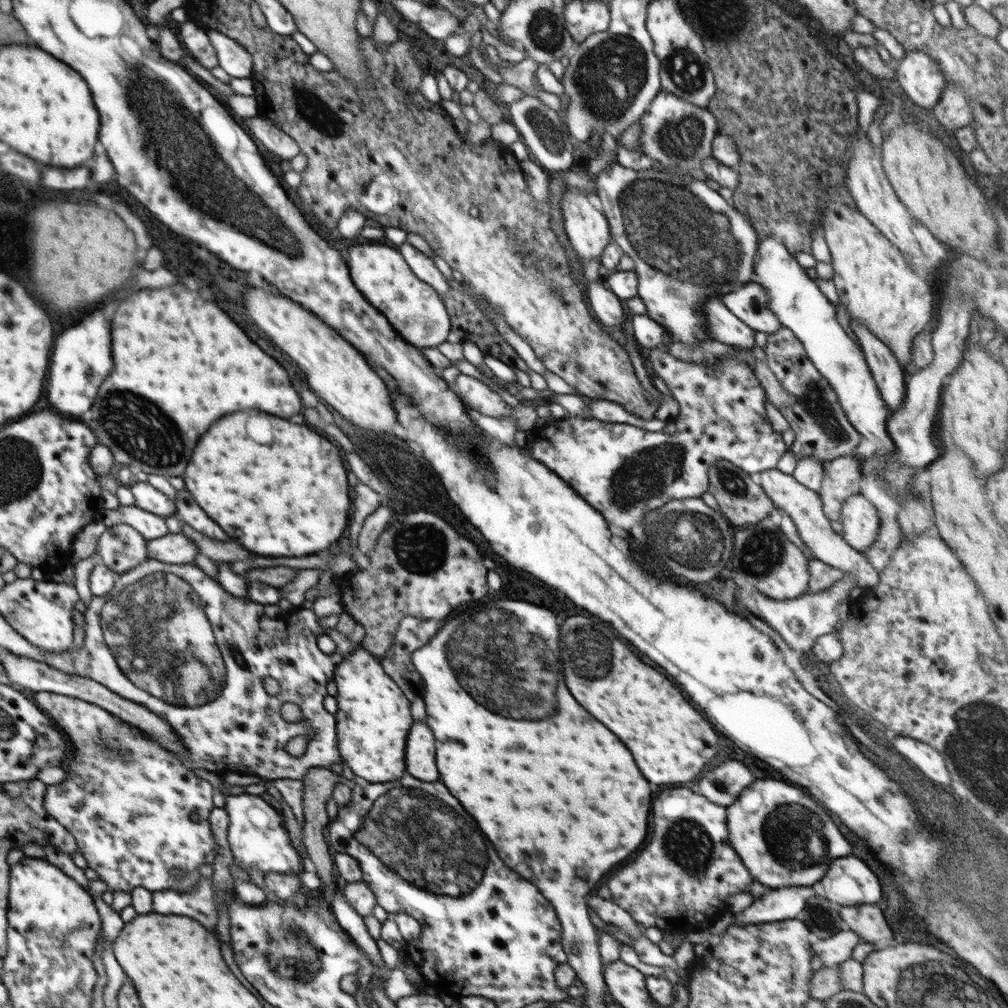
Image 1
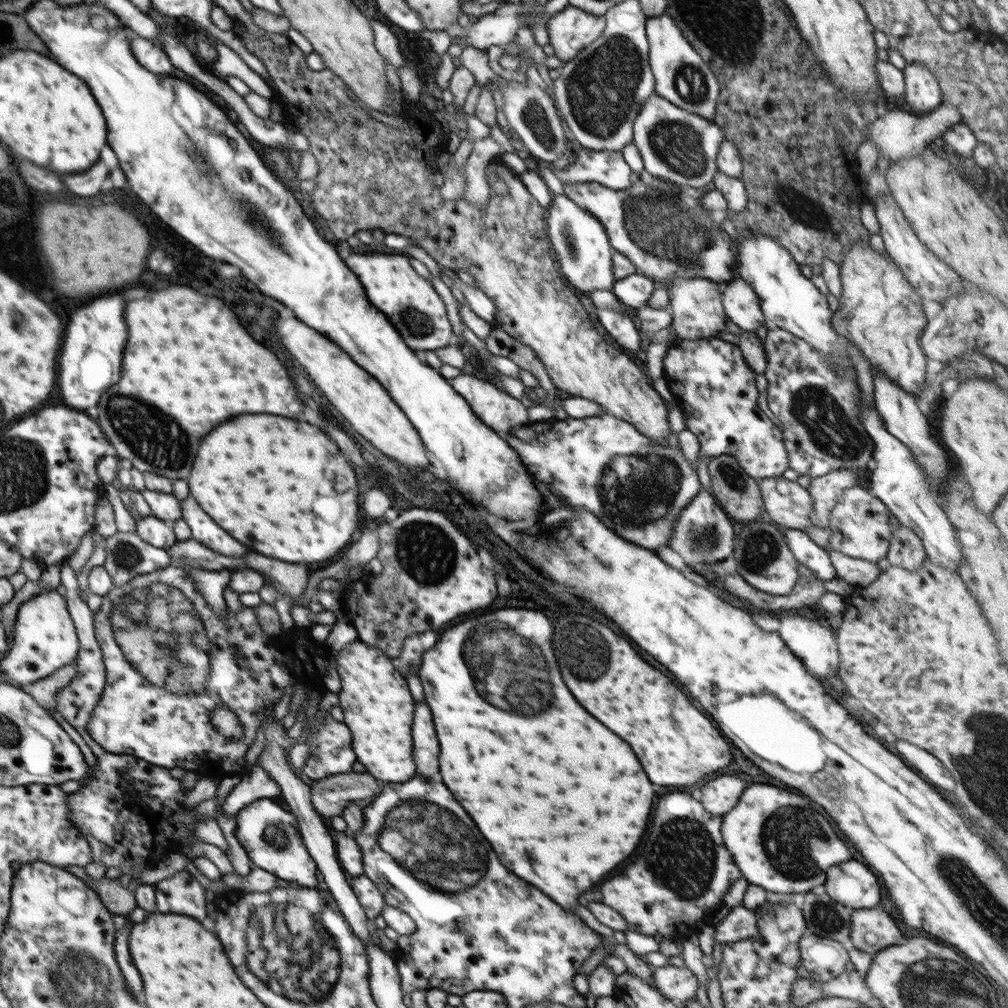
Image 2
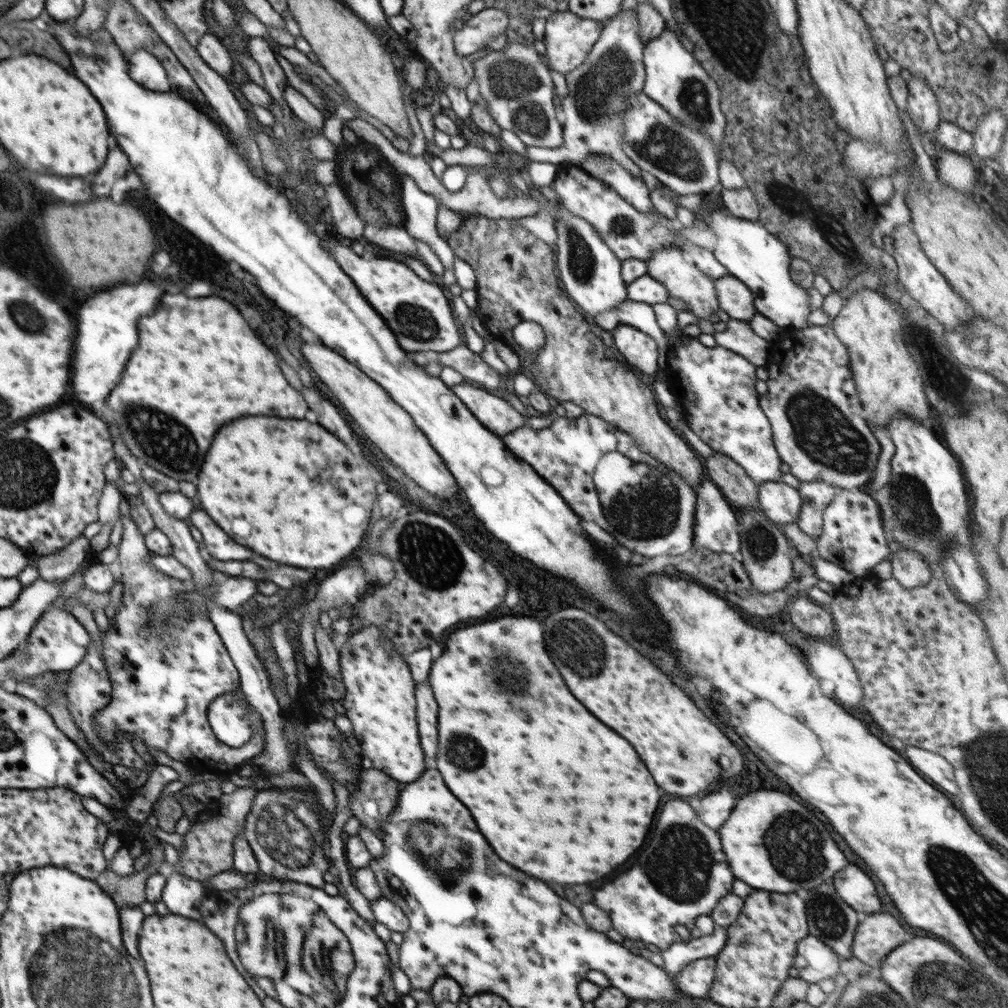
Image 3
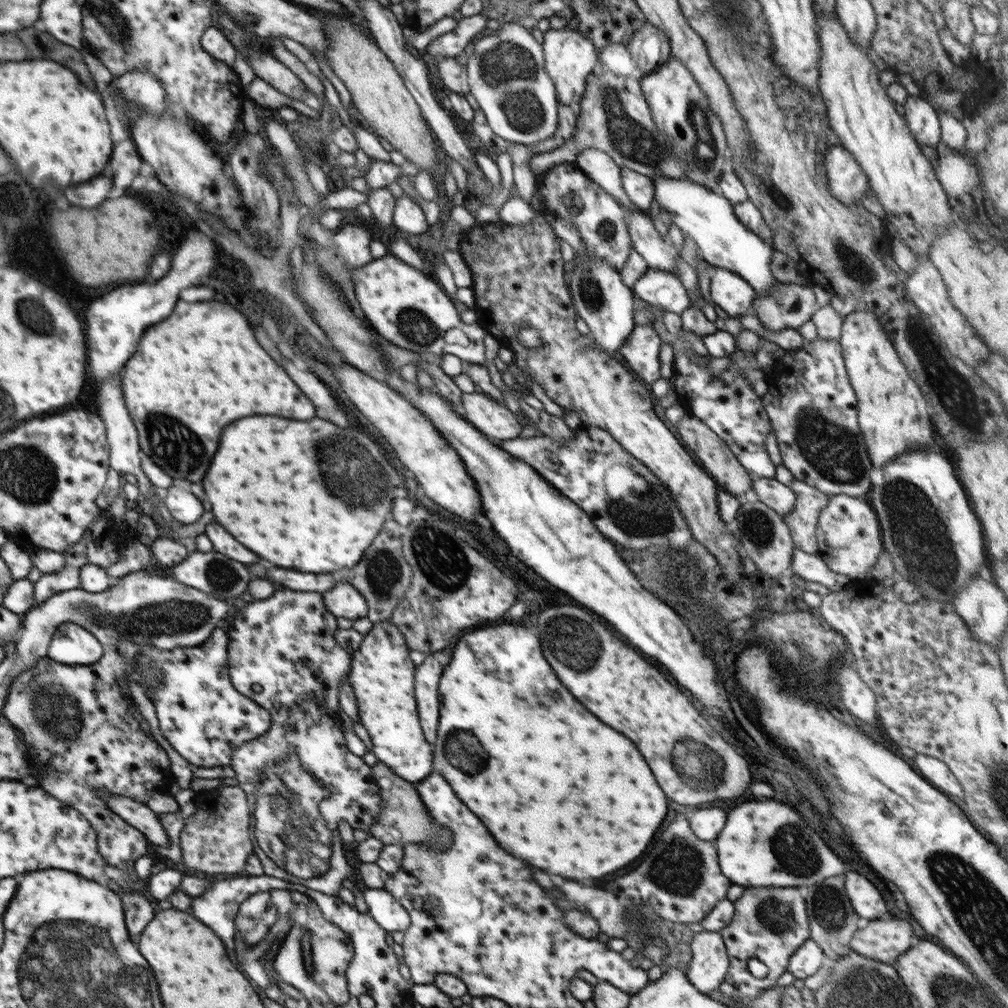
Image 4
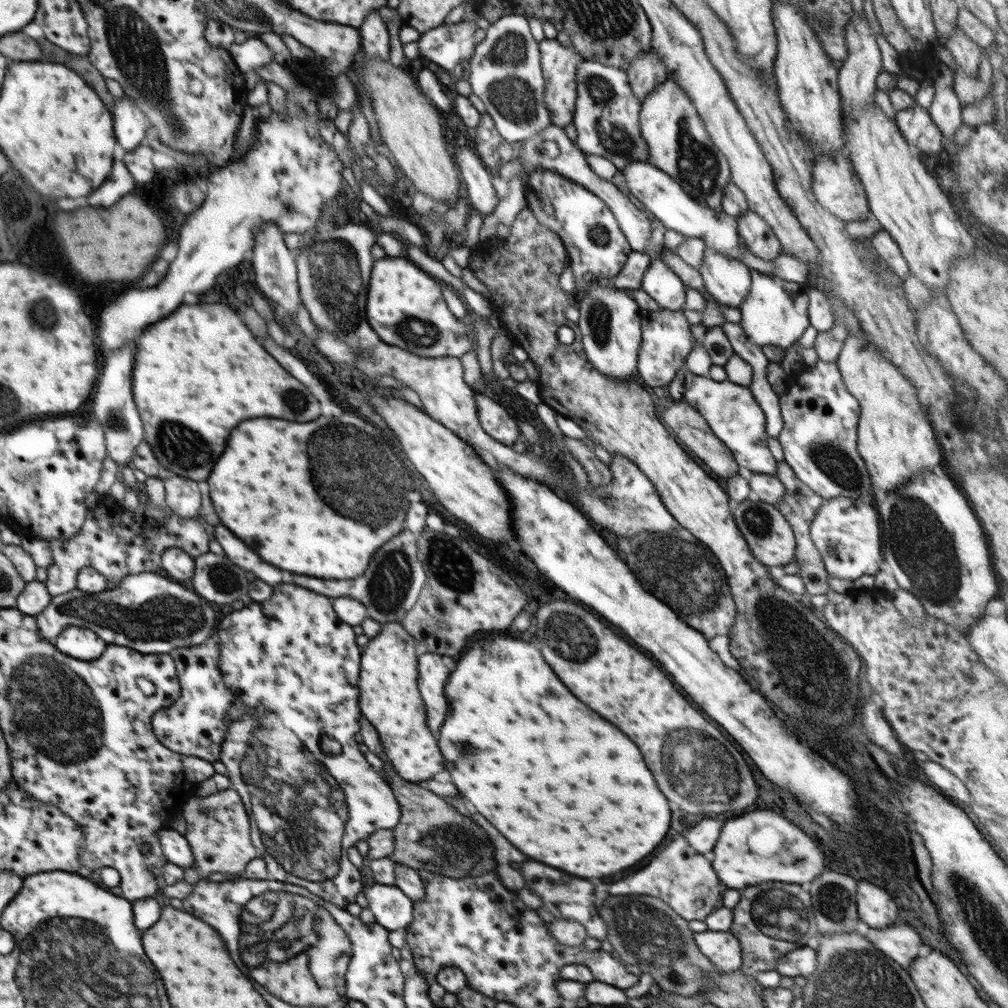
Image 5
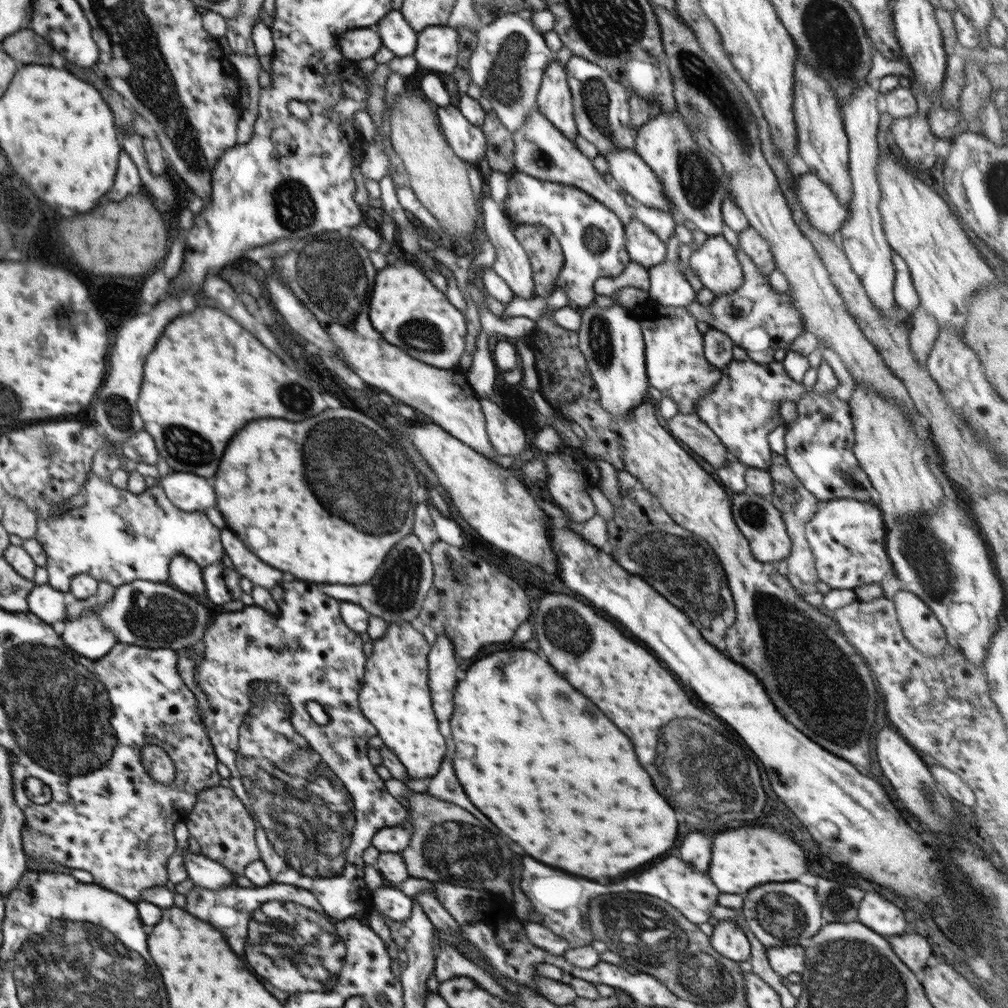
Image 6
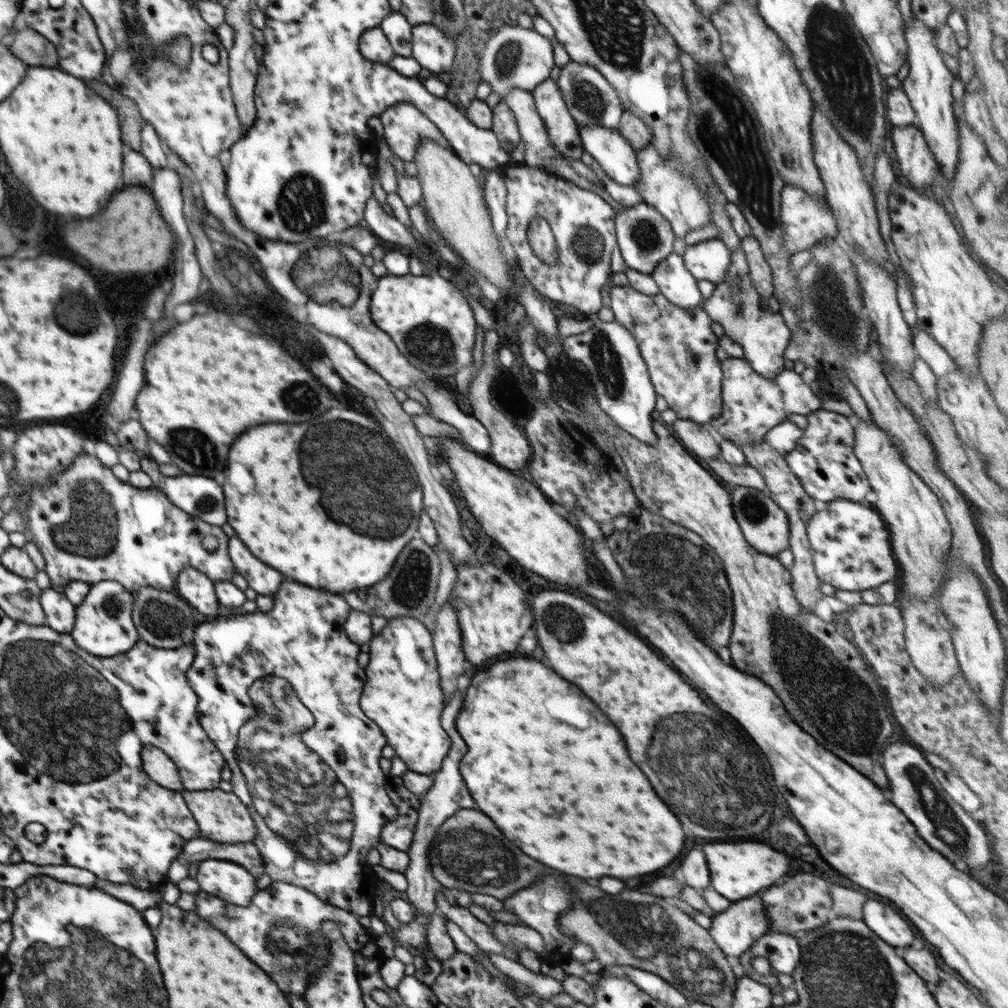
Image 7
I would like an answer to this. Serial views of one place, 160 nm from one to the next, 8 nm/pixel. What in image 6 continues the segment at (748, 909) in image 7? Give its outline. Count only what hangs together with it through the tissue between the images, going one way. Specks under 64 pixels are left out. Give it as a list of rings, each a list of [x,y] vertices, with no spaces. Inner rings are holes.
[[[721,920],[714,927],[714,932],[709,934],[709,940],[713,950],[716,950],[718,954],[729,960],[734,960],[739,963],[742,961],[750,961],[751,959],[750,942],[748,942],[748,938],[744,934],[744,930],[740,928],[740,925],[732,920]]]

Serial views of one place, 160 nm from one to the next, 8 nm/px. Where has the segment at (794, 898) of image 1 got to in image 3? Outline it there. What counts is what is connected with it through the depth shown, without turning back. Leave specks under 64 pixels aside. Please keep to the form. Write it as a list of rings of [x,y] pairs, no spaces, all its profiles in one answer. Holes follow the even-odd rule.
[[[715,925],[710,935],[702,934],[700,938],[691,941],[672,942],[671,946],[661,950],[664,959],[664,971],[672,981],[672,977],[678,977],[678,973],[694,960],[716,957],[720,950],[728,942],[728,928]]]

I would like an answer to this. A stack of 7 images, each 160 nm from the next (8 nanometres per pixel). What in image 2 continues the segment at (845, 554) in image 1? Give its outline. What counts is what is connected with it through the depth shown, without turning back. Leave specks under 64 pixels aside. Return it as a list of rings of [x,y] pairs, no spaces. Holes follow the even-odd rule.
[[[783,476],[758,481],[763,508],[783,528],[806,530],[812,526],[813,500],[796,481]],[[827,547],[826,550],[831,558],[832,564],[838,571],[839,578],[844,579],[854,587],[868,587],[881,573],[877,562],[868,562],[866,560],[852,558],[842,552],[831,550],[831,548]]]

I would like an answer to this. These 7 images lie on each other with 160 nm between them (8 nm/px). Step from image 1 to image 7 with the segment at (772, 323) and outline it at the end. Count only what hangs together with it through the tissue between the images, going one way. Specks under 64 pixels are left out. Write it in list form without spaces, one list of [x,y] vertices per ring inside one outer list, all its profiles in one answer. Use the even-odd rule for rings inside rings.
[[[719,238],[688,245],[685,250],[683,262],[694,278],[709,280],[714,285],[725,282],[730,250]]]

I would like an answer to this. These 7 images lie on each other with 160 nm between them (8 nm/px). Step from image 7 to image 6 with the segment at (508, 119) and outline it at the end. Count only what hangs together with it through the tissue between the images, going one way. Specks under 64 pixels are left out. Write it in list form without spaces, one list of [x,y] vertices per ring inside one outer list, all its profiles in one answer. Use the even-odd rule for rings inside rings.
[[[493,111],[487,112],[484,124],[480,128],[487,138],[487,155],[484,158],[483,169],[511,174],[515,168],[513,134]]]

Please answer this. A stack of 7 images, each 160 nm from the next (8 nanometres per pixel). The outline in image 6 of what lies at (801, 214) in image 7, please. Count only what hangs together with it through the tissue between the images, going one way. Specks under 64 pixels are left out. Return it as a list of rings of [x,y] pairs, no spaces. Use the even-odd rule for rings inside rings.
[[[813,172],[802,174],[794,181],[795,199],[809,223],[824,234],[838,232],[850,217],[848,206],[842,204],[836,193]]]

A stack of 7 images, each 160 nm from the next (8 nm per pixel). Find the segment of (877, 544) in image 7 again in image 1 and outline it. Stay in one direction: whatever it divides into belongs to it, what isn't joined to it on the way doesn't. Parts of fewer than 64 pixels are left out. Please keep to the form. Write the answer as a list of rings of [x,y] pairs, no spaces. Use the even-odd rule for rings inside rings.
[[[858,493],[849,496],[841,509],[839,522],[843,539],[858,552],[868,550],[879,535],[881,524],[877,506]]]

